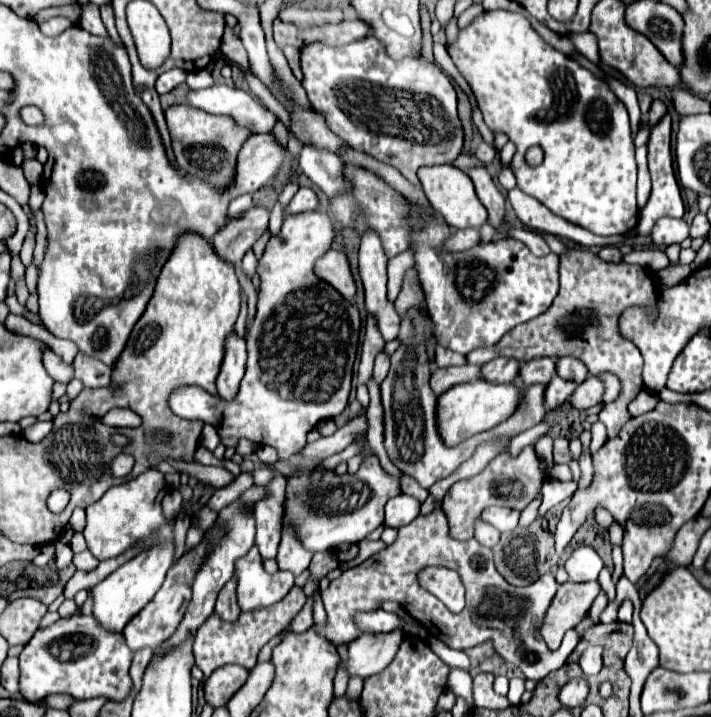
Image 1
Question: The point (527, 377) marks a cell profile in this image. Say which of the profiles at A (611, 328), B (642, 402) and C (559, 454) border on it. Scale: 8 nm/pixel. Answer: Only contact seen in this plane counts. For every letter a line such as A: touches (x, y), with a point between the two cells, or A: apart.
A: touches (540, 357)
B: apart
C: apart

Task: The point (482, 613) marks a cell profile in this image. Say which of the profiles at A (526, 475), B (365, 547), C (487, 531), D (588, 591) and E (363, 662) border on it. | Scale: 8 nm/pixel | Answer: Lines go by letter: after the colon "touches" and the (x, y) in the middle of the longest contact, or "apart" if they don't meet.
A: touches (449, 528)
B: touches (364, 560)
C: touches (482, 544)
D: touches (542, 621)
E: touches (357, 638)

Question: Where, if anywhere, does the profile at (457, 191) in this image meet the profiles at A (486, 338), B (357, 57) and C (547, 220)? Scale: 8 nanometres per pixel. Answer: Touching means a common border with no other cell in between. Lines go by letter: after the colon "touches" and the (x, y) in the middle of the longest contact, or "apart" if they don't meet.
A: touches (444, 220)
B: touches (429, 165)
C: apart

